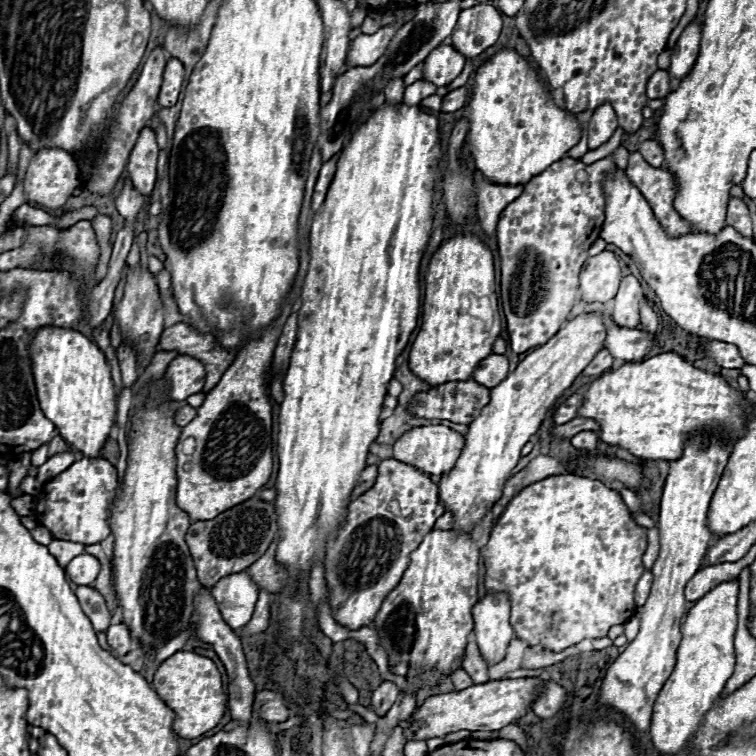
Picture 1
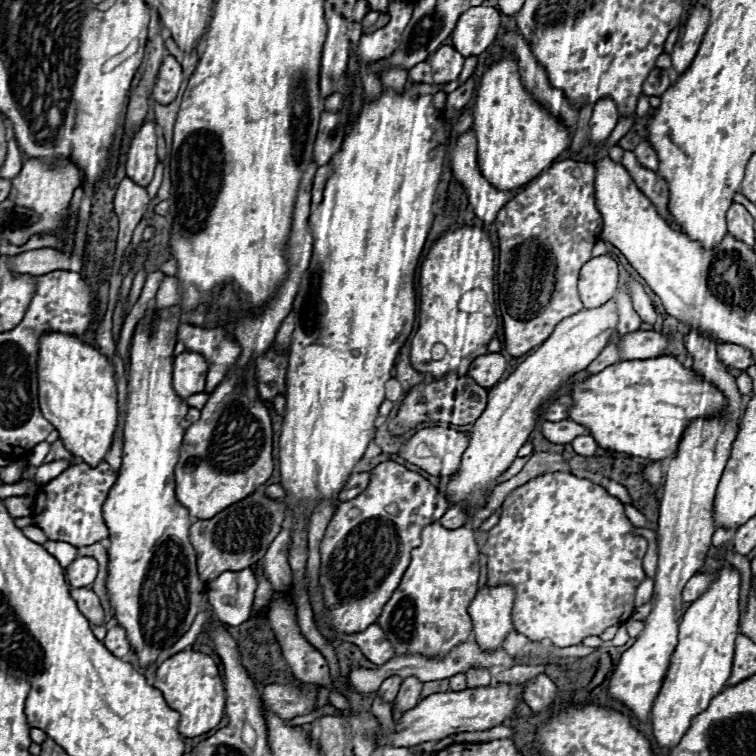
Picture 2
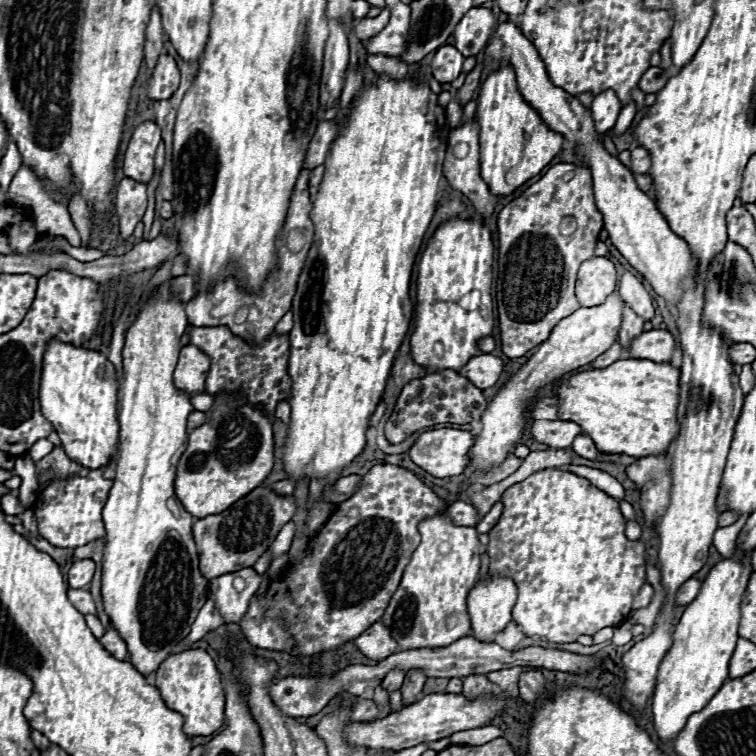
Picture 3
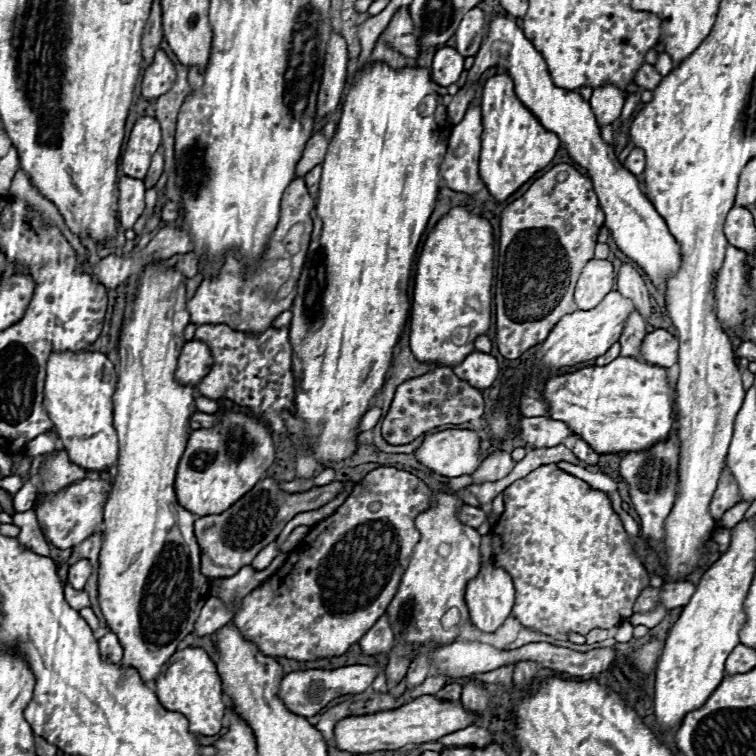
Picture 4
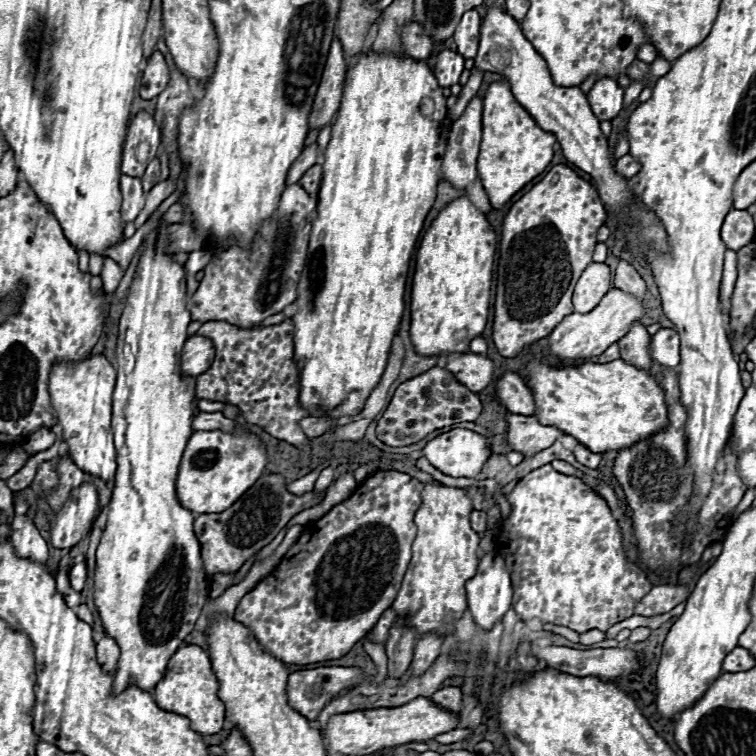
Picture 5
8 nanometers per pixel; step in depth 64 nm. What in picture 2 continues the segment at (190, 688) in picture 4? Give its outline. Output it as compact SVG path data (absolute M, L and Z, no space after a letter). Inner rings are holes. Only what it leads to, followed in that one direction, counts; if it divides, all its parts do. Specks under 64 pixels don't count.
M178 652L176 656L164 660L156 670L154 688L158 688L164 694L168 706L180 714L178 732L186 738L194 738L212 730L224 716L226 694L218 666L202 652Z

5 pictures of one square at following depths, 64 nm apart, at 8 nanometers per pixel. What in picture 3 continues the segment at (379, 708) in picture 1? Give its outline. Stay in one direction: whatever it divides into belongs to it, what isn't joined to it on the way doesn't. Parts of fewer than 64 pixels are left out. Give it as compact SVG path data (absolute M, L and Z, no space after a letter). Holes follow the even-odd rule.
M392 670L392 672L388 672L386 678L382 680L382 688L384 688L388 694L392 694L392 692L396 692L396 690L402 686L402 680L404 680L404 672Z

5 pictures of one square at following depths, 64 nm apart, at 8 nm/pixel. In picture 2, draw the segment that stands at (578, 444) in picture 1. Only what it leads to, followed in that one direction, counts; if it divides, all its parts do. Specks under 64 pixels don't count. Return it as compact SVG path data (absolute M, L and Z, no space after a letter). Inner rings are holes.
M590 434L576 436L576 438L572 440L572 446L574 446L574 450L576 450L578 454L582 454L582 456L594 456L594 452L596 452L596 448L598 448L596 440L594 440Z

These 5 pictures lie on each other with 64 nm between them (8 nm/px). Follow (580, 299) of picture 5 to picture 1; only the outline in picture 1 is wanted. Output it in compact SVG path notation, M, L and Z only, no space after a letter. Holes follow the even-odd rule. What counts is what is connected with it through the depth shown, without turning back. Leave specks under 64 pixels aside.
M600 252L584 262L580 272L580 290L586 302L608 302L616 296L622 272L614 252Z

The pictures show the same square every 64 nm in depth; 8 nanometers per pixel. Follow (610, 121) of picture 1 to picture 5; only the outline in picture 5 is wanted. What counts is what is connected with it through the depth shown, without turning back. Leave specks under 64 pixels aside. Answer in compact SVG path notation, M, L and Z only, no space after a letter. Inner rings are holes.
M612 78L598 80L588 94L588 102L598 120L616 118L618 112L622 110L622 98L624 98L624 88L620 88L618 82Z

